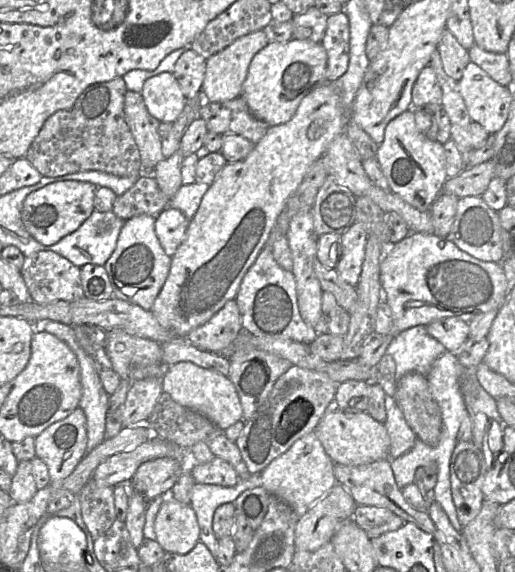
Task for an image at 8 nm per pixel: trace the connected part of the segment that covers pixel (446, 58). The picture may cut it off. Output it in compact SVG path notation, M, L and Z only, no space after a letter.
M447 29L443 31L437 49L443 70L449 77L458 82L470 61L468 51L460 45Z

